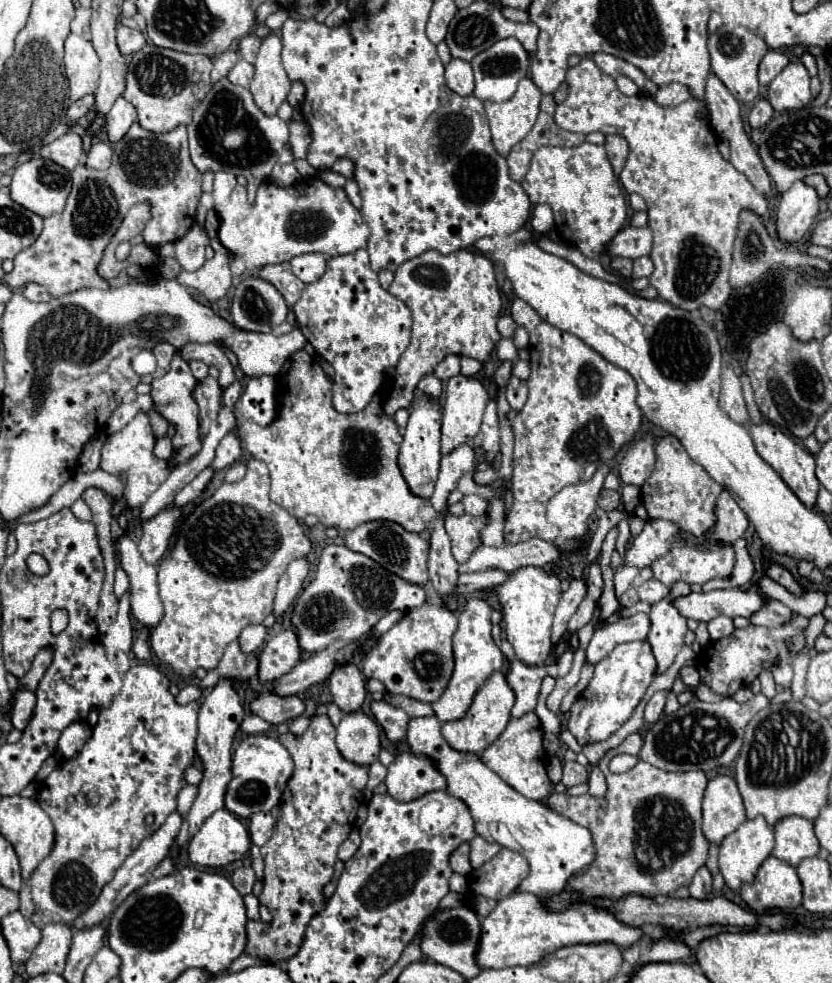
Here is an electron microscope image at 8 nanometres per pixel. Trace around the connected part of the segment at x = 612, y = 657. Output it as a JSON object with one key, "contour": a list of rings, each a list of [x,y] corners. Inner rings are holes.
{"contour":[[[632,641],[614,647],[614,651],[594,667],[592,681],[574,701],[570,709],[568,731],[578,739],[580,745],[606,741],[632,717],[654,675],[656,675],[656,661],[648,641]],[[622,659],[628,659],[628,663],[622,663]]]}

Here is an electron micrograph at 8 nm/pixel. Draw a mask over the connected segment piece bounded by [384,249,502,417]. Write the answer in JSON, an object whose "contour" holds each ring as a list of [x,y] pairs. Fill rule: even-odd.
{"contour":[[[460,249],[450,255],[426,251],[402,263],[394,271],[394,281],[388,293],[404,301],[414,317],[412,341],[396,365],[394,387],[384,407],[386,415],[392,417],[398,409],[410,407],[418,381],[426,373],[432,373],[446,355],[456,353],[478,359],[480,363],[490,357],[492,349],[500,341],[496,321],[502,301],[492,261],[468,249]]]}

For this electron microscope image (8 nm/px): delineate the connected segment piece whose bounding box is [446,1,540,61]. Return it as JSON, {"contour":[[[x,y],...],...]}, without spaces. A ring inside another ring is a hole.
{"contour":[[[474,1],[472,5],[468,5],[466,9],[458,9],[456,11],[456,17],[450,21],[448,25],[448,35],[446,35],[446,45],[450,47],[450,53],[452,57],[458,57],[458,59],[464,59],[464,61],[470,61],[474,55],[478,55],[480,51],[492,47],[496,41],[500,39],[506,39],[506,37],[516,37],[524,49],[528,53],[534,53],[536,51],[536,39],[538,39],[538,27],[528,21],[528,23],[514,23],[514,21],[508,21],[504,19],[504,15],[494,7],[490,5],[488,1]]]}

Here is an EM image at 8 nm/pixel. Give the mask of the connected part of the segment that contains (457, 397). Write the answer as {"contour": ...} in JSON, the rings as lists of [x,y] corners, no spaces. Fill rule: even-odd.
{"contour":[[[460,373],[448,379],[446,399],[442,405],[442,453],[450,453],[458,445],[468,443],[480,431],[480,423],[488,399],[490,395],[486,387],[476,377],[466,377]]]}

